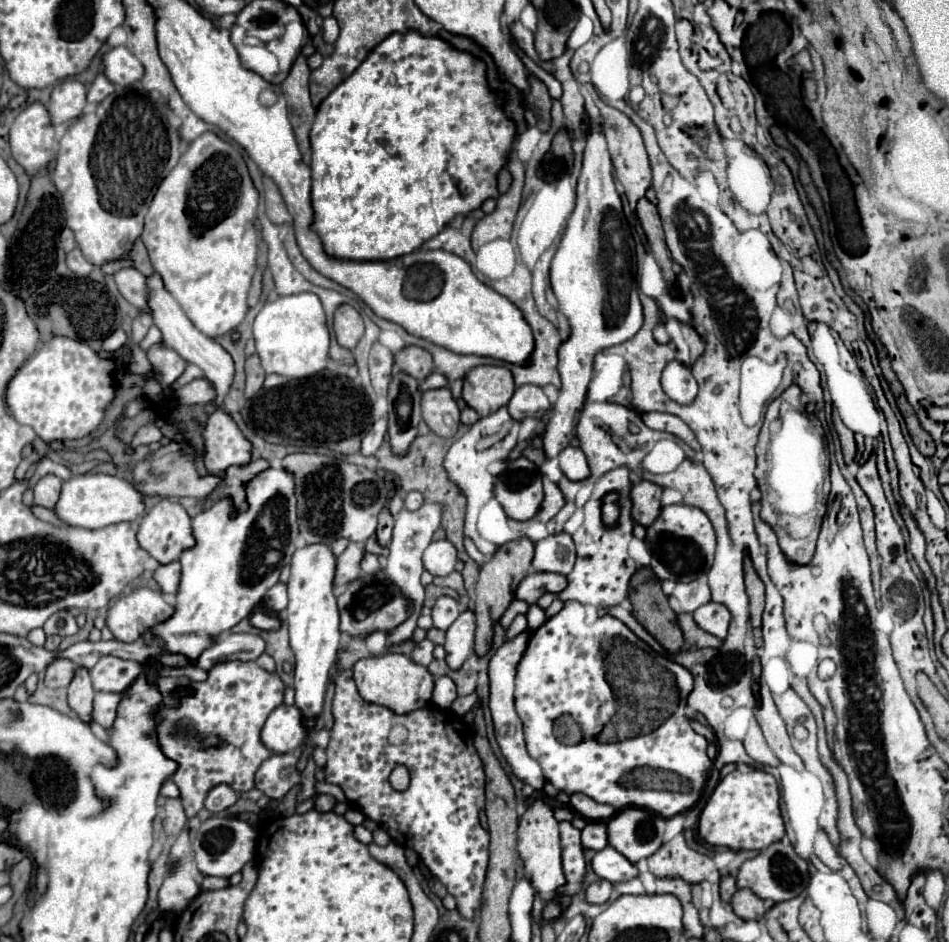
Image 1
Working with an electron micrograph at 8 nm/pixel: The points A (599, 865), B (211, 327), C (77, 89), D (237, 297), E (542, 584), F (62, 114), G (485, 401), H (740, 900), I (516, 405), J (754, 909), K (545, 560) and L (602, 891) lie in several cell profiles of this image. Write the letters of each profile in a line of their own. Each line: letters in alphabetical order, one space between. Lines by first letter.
A
B D
C F
E
G
H J
I
K
L

